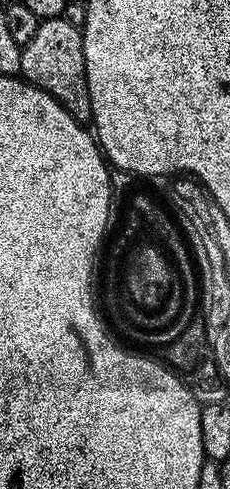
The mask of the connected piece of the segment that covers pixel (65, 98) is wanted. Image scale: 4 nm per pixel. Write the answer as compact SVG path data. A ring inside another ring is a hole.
M61 18L43 20L39 23L32 42L21 45L21 49L21 79L35 84L40 90L44 90L52 98L56 98L56 102L60 102L60 106L64 106L64 110L68 110L68 114L72 114L72 118L83 122L89 121L92 106L88 98L82 29L72 26L72 22Z

